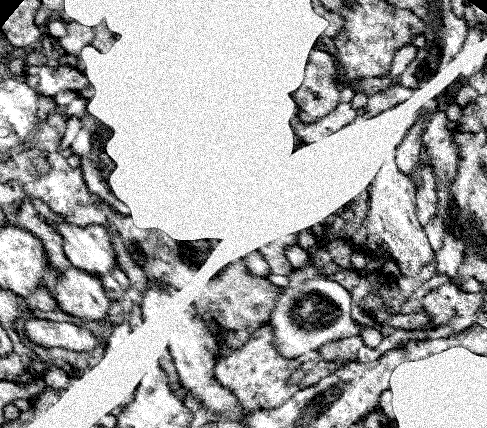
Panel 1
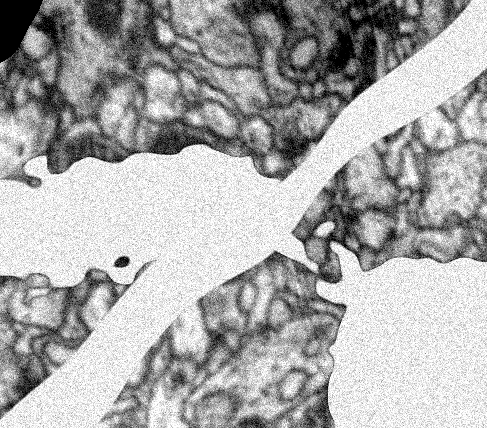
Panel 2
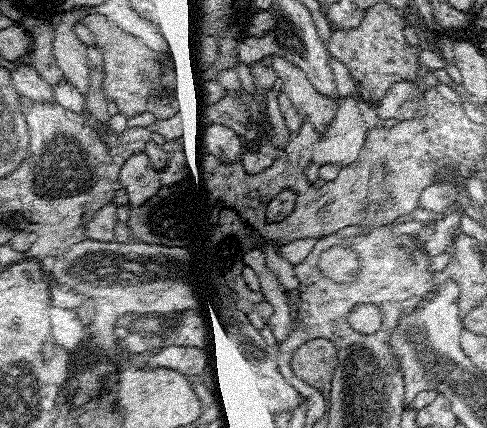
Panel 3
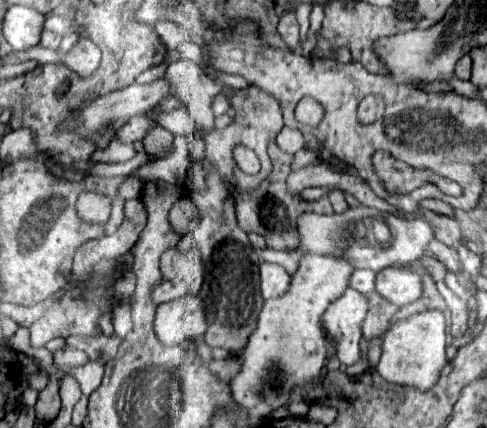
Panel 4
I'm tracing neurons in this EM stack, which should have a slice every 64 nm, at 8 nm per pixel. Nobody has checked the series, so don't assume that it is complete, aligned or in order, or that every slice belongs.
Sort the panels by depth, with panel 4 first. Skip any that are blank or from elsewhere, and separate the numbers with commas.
4, 3, 2, 1

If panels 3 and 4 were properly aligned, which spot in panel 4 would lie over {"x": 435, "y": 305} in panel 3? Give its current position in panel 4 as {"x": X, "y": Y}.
{"x": 375, "y": 54}

